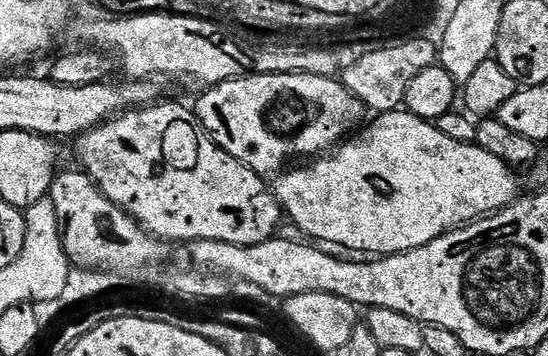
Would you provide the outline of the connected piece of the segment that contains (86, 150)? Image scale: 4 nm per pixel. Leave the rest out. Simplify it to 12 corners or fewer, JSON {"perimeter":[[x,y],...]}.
{"perimeter":[[191,107],[75,141],[102,194],[165,242],[273,239],[269,181]]}

